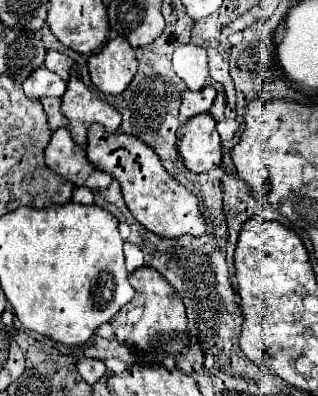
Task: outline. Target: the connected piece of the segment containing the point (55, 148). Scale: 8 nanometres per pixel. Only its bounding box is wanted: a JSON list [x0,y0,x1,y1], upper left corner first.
[46,128,112,190]

